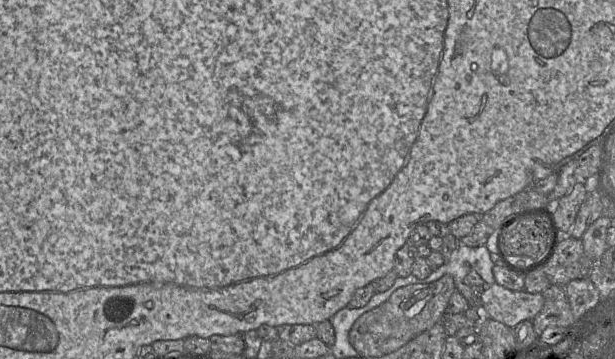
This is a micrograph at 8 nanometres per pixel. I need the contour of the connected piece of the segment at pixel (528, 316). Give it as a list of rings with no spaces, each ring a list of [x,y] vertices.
[[[499,284],[486,285],[481,295],[483,314],[514,328],[520,322],[532,320],[544,305],[543,292],[515,291]]]

